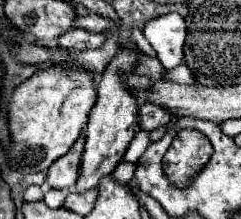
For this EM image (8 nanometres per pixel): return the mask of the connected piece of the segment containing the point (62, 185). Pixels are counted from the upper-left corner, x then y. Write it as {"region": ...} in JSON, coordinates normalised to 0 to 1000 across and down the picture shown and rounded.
{"region":[[[332,612],[324,648],[307,648],[307,667],[290,676],[290,694],[282,694],[274,712],[241,721],[241,731],[199,767],[191,831],[199,831],[216,858],[299,877],[299,868],[307,868],[307,840],[315,840],[315,822],[324,822],[340,694],[349,694],[349,612]]]}

